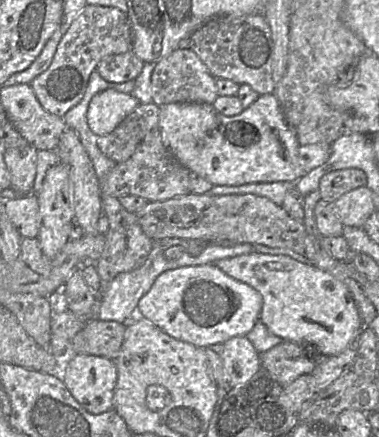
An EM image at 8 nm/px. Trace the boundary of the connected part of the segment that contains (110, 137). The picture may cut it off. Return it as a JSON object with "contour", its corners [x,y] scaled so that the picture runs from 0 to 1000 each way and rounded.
{"contour":[[[369,236],[290,307],[259,314],[256,332],[266,348],[303,375],[335,368],[380,316],[404,297],[420,297],[422,245],[406,236]]]}

